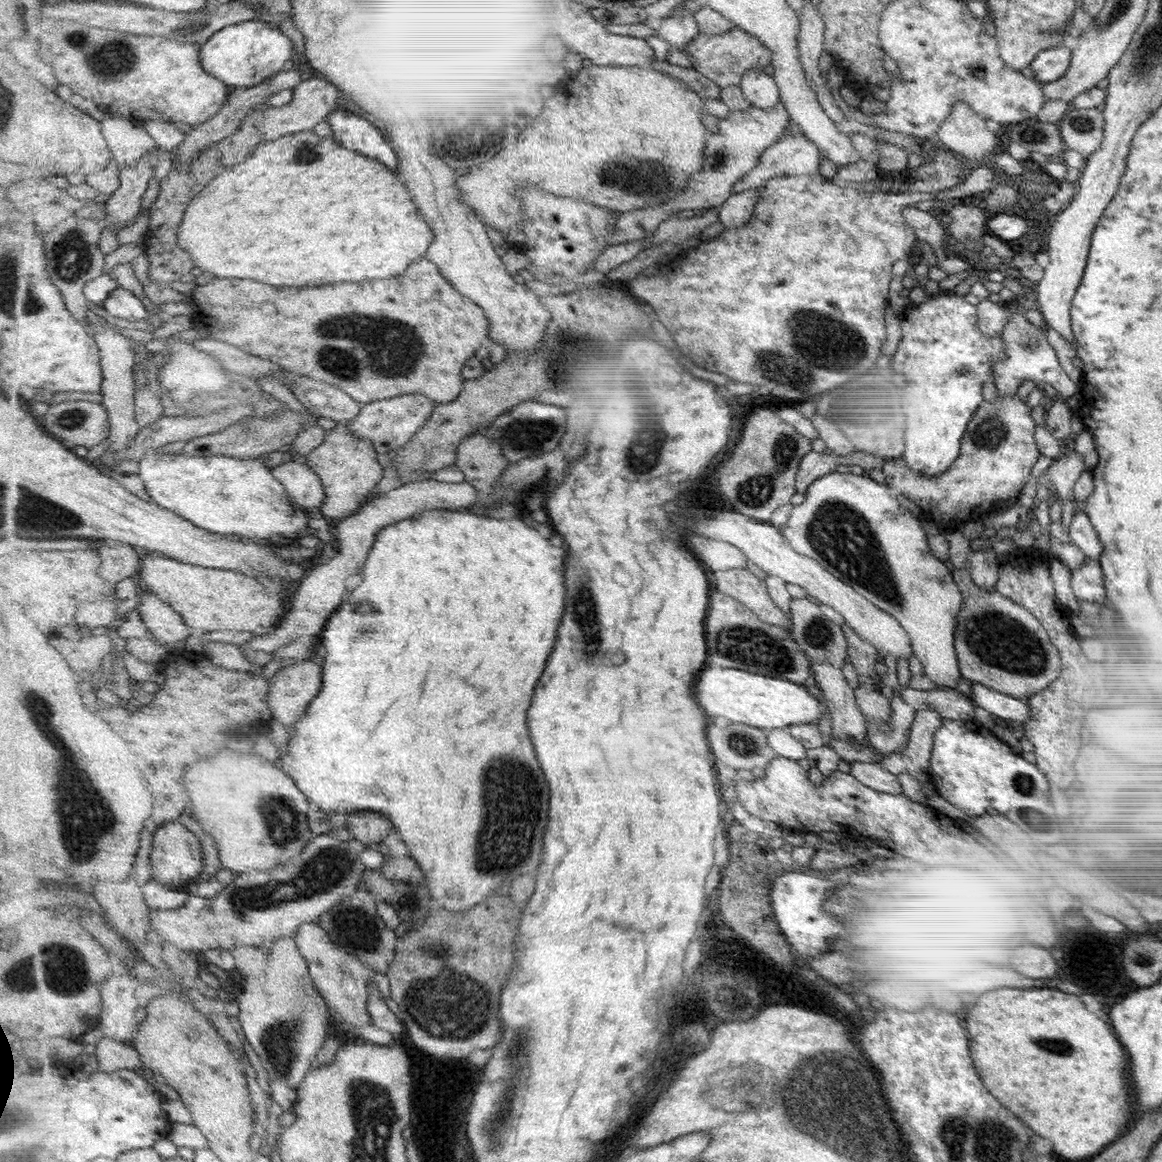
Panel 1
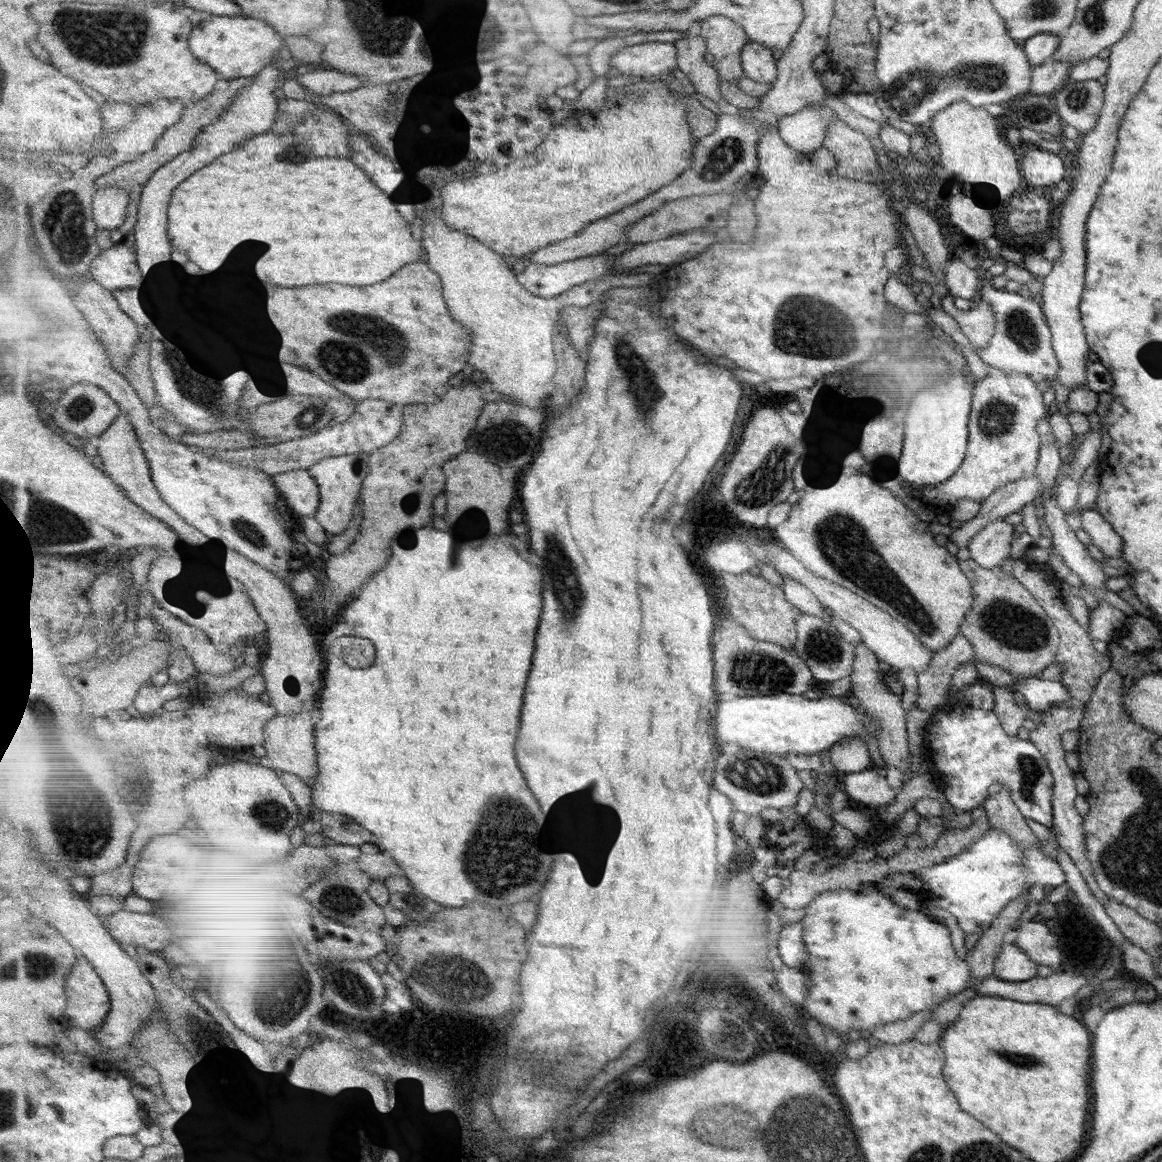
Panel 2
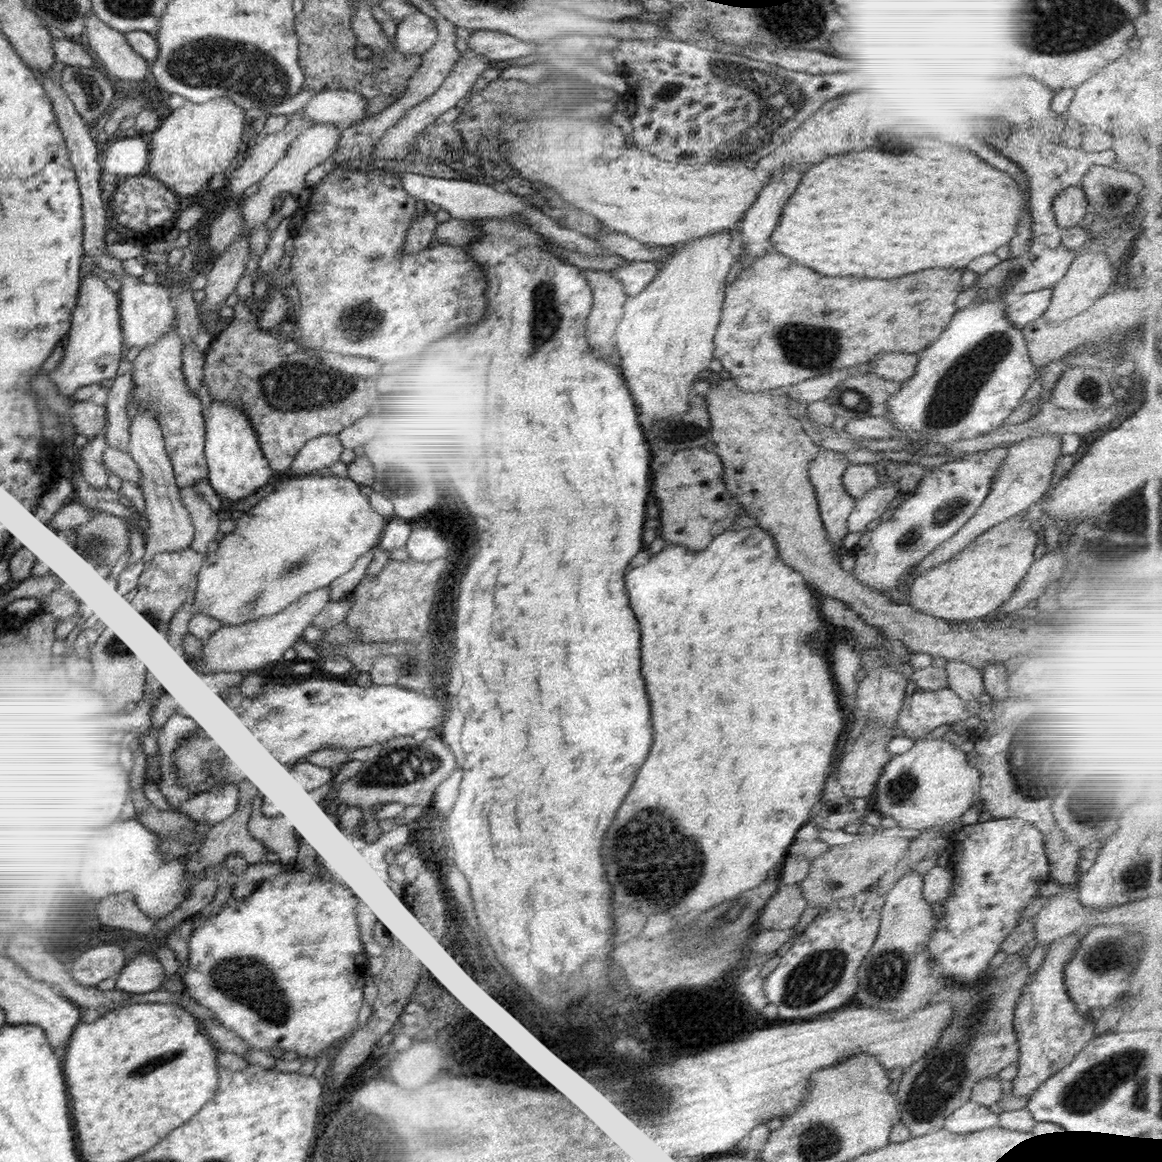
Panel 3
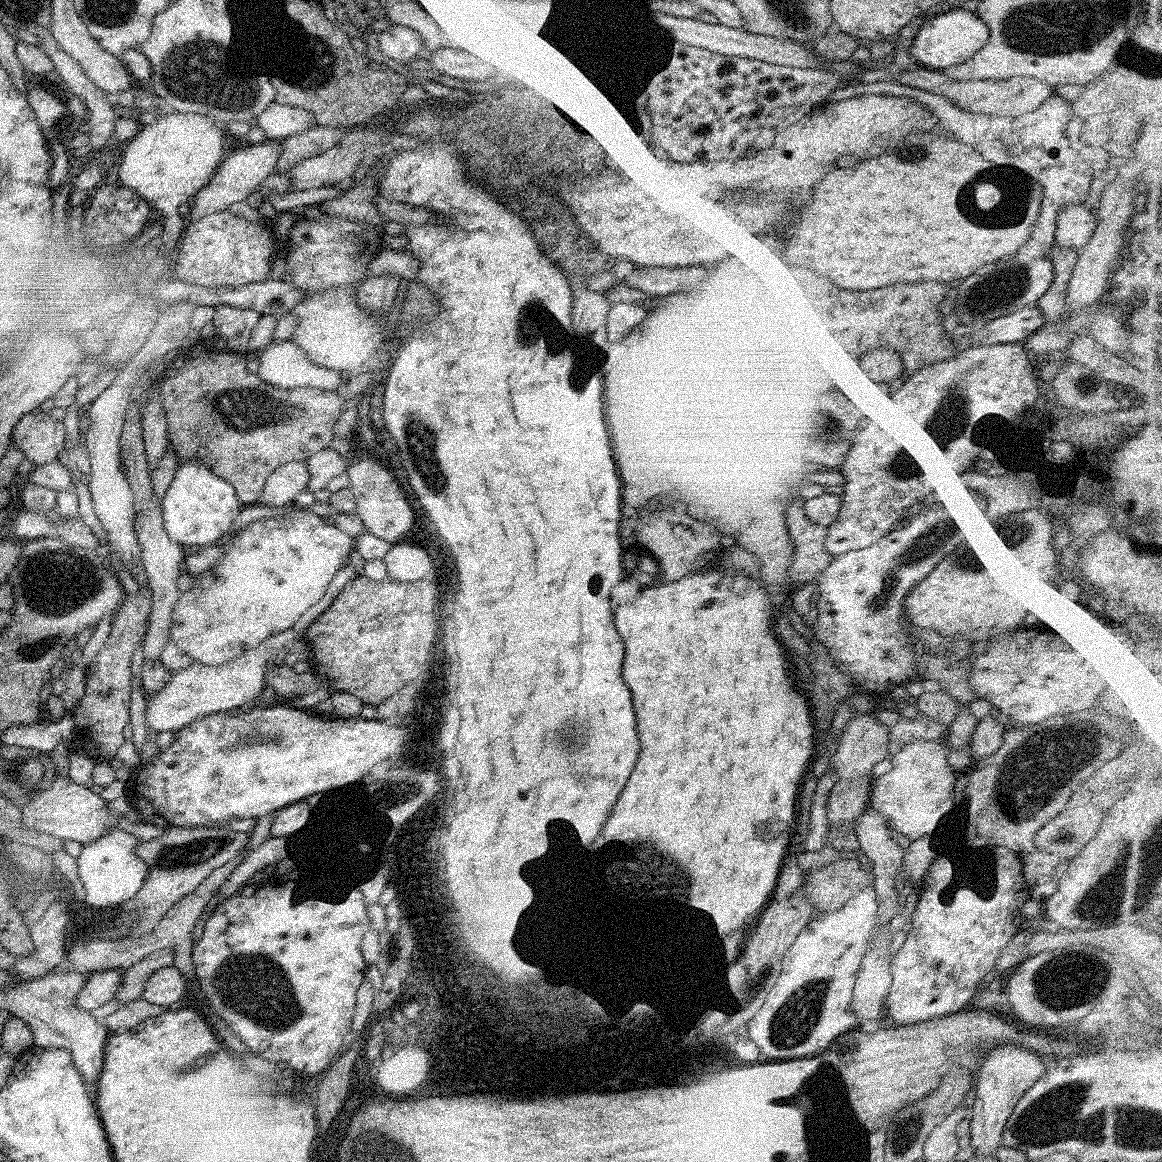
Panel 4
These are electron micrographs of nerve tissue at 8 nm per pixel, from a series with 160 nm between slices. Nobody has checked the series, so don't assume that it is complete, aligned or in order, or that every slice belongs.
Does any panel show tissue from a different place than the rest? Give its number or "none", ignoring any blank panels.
none

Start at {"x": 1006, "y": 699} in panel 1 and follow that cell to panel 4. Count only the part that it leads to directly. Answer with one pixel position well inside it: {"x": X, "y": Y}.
{"x": 44, "y": 738}

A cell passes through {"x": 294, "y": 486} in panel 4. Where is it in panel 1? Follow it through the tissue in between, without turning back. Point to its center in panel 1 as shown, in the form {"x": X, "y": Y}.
{"x": 840, "y": 445}

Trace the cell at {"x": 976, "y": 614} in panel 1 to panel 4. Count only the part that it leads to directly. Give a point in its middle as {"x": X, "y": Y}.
{"x": 99, "y": 725}

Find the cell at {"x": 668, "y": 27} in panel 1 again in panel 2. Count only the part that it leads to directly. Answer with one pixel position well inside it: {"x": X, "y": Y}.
{"x": 692, "y": 50}

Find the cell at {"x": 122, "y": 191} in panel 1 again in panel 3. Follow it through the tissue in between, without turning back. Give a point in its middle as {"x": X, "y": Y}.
{"x": 1068, "y": 208}

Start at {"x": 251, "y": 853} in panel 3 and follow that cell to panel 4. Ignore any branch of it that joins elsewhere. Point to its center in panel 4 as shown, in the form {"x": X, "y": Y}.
{"x": 175, "y": 932}

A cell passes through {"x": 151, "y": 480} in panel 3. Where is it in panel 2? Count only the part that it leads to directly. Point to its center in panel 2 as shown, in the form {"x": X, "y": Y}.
{"x": 990, "y": 547}

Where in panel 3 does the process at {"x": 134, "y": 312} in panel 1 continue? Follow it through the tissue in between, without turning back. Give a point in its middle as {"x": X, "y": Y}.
{"x": 1021, "y": 309}

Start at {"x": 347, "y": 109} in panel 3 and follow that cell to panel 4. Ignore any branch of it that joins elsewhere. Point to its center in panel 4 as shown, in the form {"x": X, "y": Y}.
{"x": 281, "y": 121}

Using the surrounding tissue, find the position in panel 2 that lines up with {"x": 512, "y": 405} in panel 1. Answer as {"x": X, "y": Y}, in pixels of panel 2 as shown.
{"x": 502, "y": 405}

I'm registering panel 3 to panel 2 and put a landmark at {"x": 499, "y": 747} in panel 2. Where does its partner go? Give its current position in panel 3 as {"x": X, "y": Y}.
{"x": 670, "y": 739}

